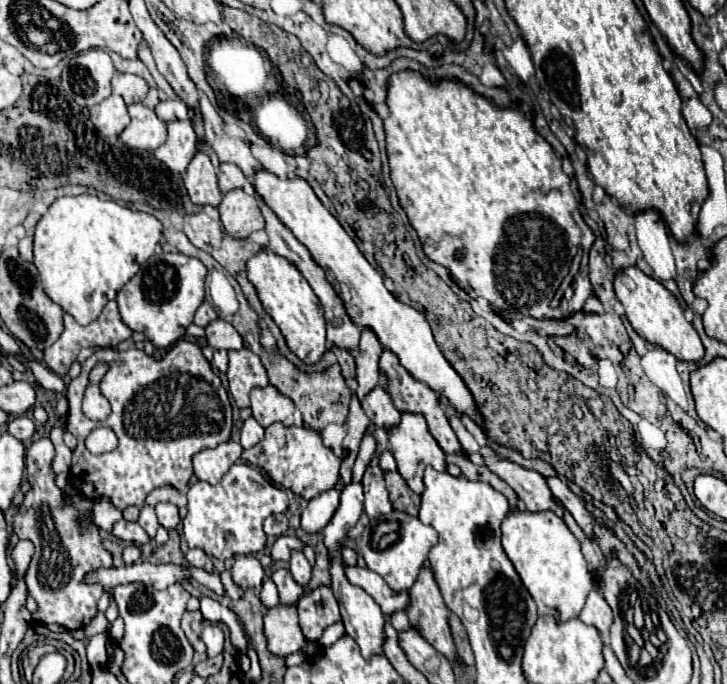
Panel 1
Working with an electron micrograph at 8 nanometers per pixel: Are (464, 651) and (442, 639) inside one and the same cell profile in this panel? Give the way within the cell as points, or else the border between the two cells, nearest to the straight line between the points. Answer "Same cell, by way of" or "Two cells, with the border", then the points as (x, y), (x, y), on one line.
Two cells, with the border (450, 612), (449, 625), (456, 645), (458, 660)

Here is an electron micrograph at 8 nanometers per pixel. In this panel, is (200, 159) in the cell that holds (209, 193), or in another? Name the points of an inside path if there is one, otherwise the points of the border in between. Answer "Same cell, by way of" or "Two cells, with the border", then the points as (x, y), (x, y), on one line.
Same cell, by way of (206, 162)

